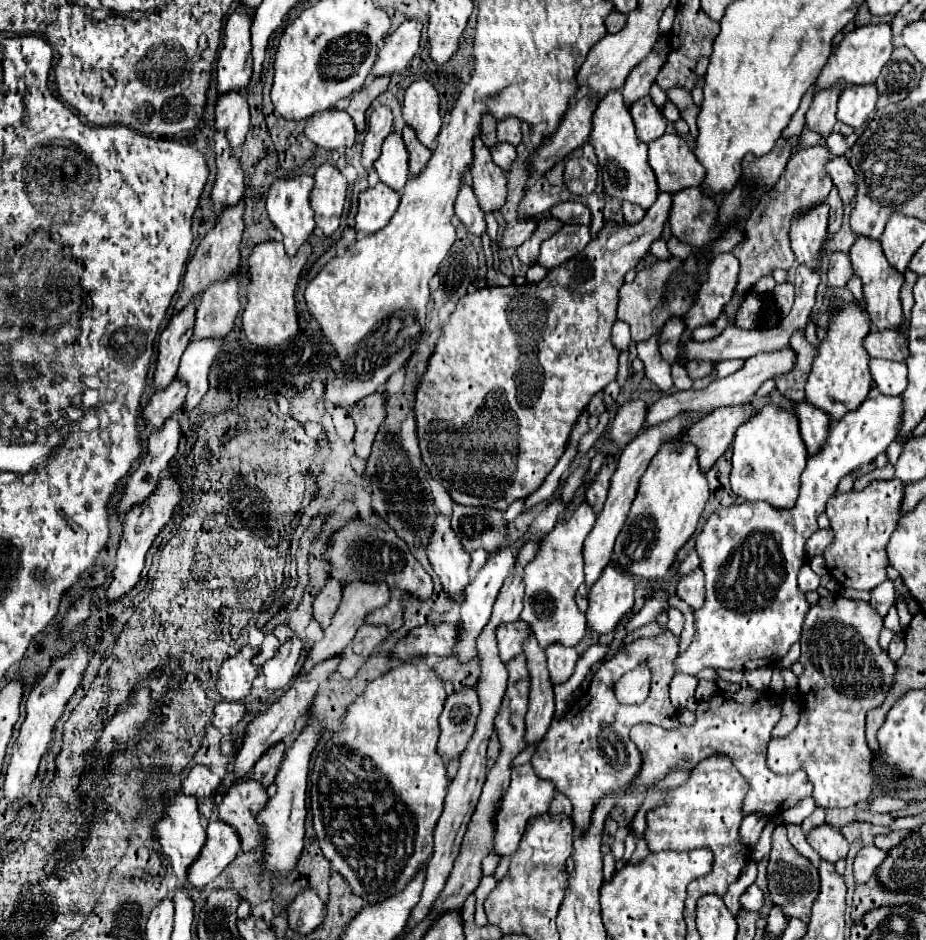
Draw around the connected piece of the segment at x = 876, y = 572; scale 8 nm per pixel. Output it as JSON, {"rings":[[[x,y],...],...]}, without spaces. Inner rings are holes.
{"rings":[[[896,478],[886,482],[870,482],[862,492],[850,490],[828,500],[826,512],[836,538],[834,544],[826,548],[824,560],[828,572],[840,586],[856,590],[874,590],[878,584],[888,580],[886,544],[900,520],[904,486],[906,484]]]}

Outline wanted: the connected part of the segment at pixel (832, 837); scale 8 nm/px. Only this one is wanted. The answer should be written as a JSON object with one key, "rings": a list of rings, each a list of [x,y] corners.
{"rings":[[[822,824],[822,826],[814,828],[808,834],[806,840],[822,856],[822,860],[826,860],[826,862],[834,864],[834,862],[848,856],[848,842],[842,836],[842,832],[838,828],[834,828],[834,826]]]}

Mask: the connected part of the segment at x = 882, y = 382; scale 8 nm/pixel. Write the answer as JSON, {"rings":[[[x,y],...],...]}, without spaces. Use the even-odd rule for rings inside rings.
{"rings":[[[870,360],[870,374],[878,390],[886,396],[900,396],[908,386],[908,368],[904,362]]]}

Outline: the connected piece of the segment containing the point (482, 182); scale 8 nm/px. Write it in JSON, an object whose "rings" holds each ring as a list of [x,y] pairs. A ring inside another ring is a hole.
{"rings":[[[480,138],[474,142],[474,194],[484,212],[498,212],[508,198],[508,180],[506,172],[498,168],[490,156],[490,150],[482,144]]]}

